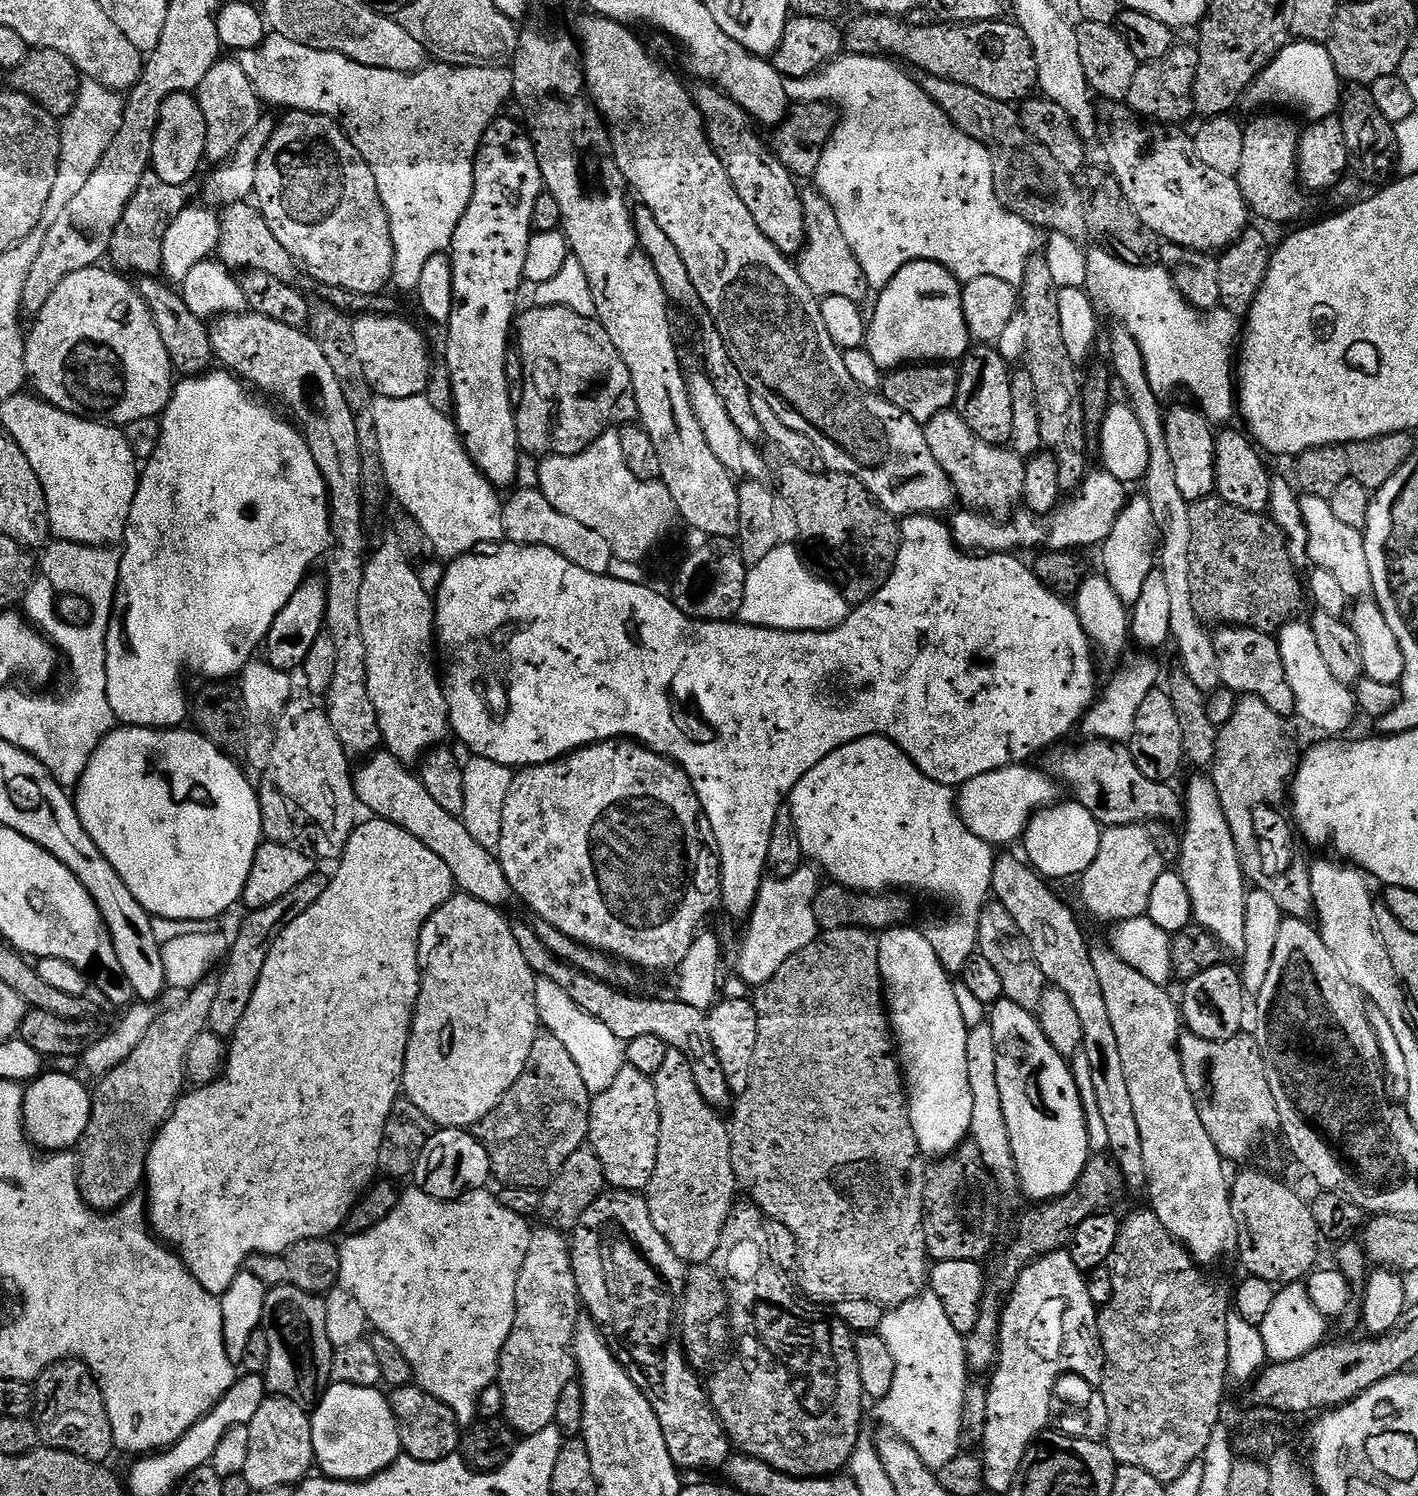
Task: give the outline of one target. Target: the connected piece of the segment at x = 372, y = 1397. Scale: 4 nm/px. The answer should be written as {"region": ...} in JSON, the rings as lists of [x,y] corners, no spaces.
{"region":[[[329,1384],[311,1413],[315,1463],[327,1479],[366,1480],[389,1468],[402,1454],[392,1405],[380,1388]]]}

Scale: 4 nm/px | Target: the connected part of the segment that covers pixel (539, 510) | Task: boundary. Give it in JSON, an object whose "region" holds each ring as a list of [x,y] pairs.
{"region":[[[524,486],[516,491],[511,493],[513,496],[509,500],[507,497],[503,501],[502,526],[505,541],[530,546],[546,546],[562,554],[562,558],[570,558],[574,566],[582,566],[582,570],[590,570],[590,574],[606,576],[613,571],[614,557],[610,550],[610,543],[606,542],[602,535],[595,530],[590,530],[577,519],[556,510],[535,487]]]}

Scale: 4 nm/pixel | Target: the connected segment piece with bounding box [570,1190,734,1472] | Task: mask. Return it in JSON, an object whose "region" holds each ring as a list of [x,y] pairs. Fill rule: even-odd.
{"region":[[[605,1191],[596,1199],[594,1206],[582,1214],[578,1226],[572,1229],[570,1251],[580,1303],[592,1323],[599,1327],[600,1335],[610,1346],[614,1358],[628,1370],[638,1390],[642,1390],[650,1406],[654,1406],[654,1414],[658,1414],[658,1422],[666,1438],[666,1450],[670,1450],[670,1458],[677,1469],[689,1468],[692,1472],[700,1472],[703,1468],[723,1469],[733,1455],[734,1445],[712,1409],[705,1381],[700,1381],[703,1379],[688,1365],[684,1344],[680,1340],[678,1302],[684,1298],[688,1268],[678,1254],[670,1250],[670,1242],[658,1234],[650,1218],[647,1199],[639,1192]]]}

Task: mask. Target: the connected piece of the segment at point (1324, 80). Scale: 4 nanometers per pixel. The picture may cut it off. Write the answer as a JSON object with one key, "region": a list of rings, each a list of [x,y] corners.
{"region":[[[1309,40],[1289,42],[1268,64],[1268,69],[1257,78],[1246,93],[1247,103],[1277,104],[1277,109],[1293,108],[1309,121],[1337,115],[1340,107],[1342,81],[1336,72],[1327,47]]]}

